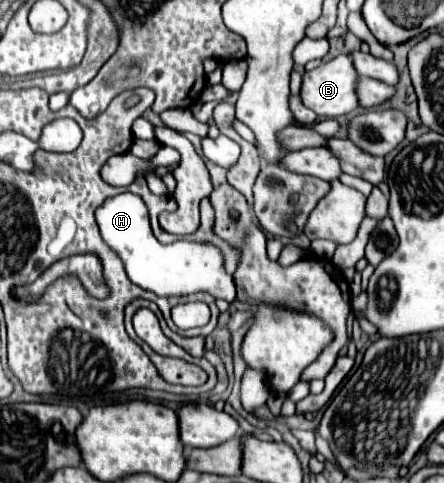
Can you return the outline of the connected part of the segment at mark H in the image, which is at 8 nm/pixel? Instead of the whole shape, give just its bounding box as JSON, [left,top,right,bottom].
[95,192,235,302]

